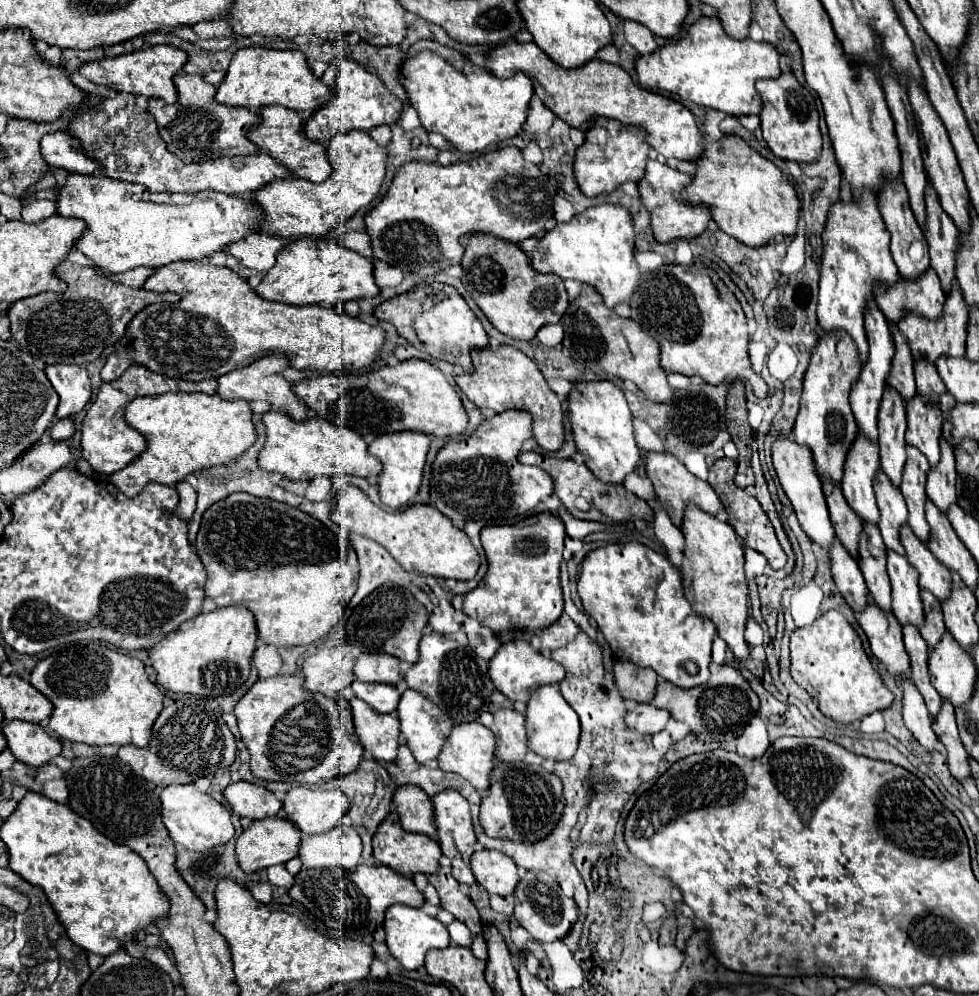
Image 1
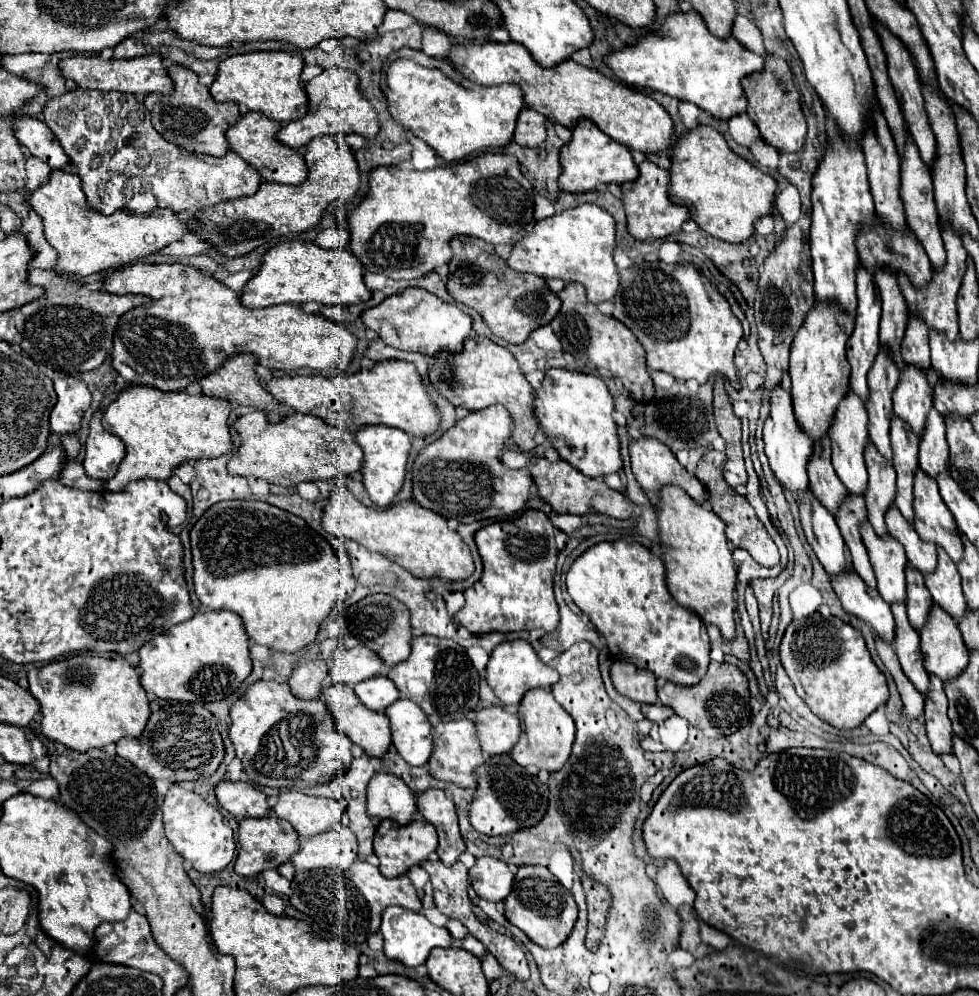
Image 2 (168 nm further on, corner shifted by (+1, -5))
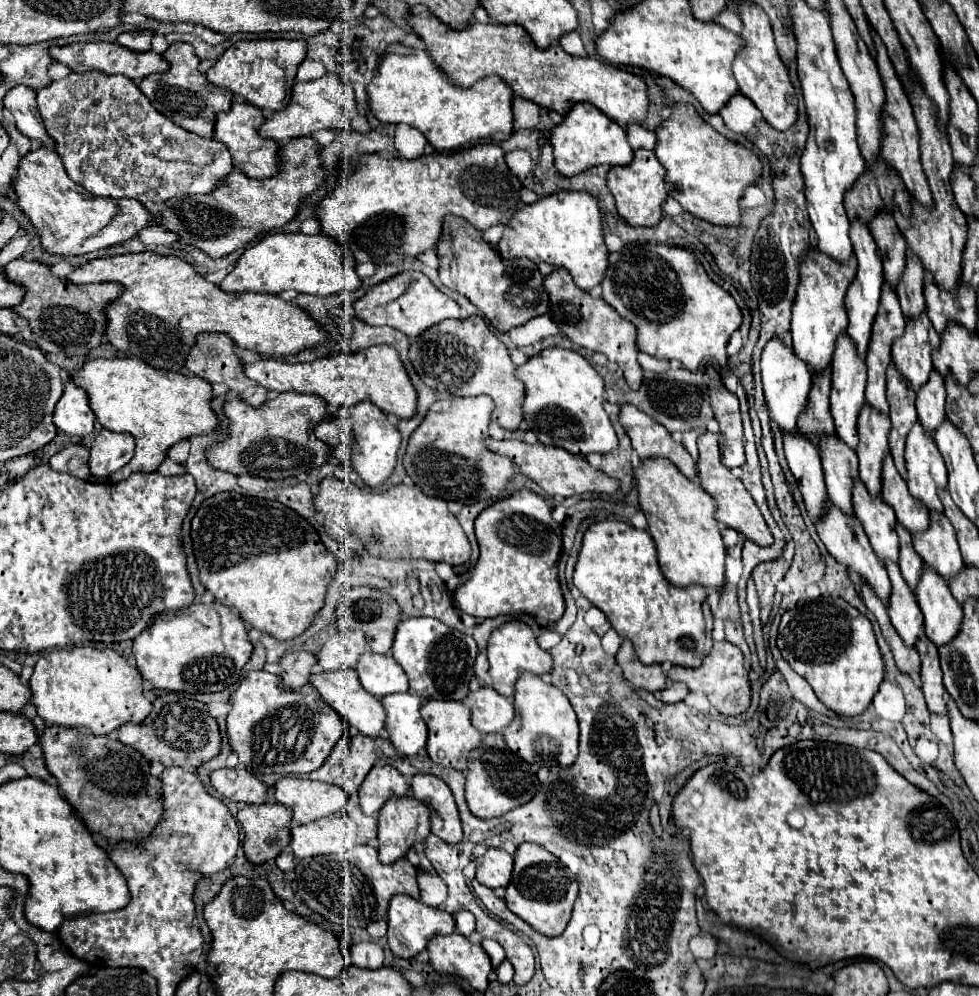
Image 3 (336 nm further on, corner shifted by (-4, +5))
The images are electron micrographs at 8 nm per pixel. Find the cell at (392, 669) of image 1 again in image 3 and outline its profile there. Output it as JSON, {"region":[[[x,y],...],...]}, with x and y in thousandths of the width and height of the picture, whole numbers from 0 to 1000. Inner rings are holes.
{"region":[[[344,634],[324,656],[324,668],[330,674],[363,670],[367,656],[375,654],[375,642],[367,634]]]}

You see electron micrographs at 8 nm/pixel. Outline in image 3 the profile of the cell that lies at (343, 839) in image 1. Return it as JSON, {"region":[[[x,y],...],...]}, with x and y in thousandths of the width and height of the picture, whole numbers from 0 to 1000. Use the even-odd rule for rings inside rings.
{"region":[[[334,818],[297,832],[297,852],[303,862],[348,856],[361,852],[363,846],[365,832],[354,818]]]}

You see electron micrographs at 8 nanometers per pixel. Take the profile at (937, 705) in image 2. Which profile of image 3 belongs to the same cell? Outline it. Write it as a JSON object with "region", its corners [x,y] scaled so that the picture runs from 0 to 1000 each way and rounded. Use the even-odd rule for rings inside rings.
{"region":[[[945,638],[939,640],[939,644],[935,646],[939,658],[941,658],[941,694],[945,698],[947,710],[951,716],[965,716],[967,708],[963,702],[963,678],[961,678],[961,670],[959,670],[959,656],[957,656],[957,648],[947,642]]]}

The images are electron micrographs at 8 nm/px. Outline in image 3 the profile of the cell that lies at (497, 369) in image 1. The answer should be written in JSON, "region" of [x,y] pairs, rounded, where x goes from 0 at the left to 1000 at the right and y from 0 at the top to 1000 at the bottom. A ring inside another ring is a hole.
{"region":[[[481,316],[477,320],[455,320],[434,330],[430,336],[420,340],[418,362],[430,383],[444,393],[467,399],[499,397],[506,405],[502,421],[514,431],[526,433],[534,423],[534,385],[526,381],[526,366],[520,360],[518,348],[504,336],[491,316]]]}

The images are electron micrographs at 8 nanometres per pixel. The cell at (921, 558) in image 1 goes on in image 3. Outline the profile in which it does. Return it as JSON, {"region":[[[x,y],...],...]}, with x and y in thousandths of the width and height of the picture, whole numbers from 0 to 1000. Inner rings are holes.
{"region":[[[906,457],[902,461],[902,481],[900,483],[902,483],[900,499],[914,511],[916,523],[920,527],[924,527],[931,535],[947,531],[949,529],[949,513],[945,511],[945,507],[939,501],[935,501],[928,495],[926,485],[914,471],[910,457]]]}

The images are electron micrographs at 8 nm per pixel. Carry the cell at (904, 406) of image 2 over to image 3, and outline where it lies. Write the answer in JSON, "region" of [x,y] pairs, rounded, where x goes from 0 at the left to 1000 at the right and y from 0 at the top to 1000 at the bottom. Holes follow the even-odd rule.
{"region":[[[947,314],[931,318],[924,322],[924,334],[912,342],[910,354],[916,370],[928,383],[928,387],[939,393],[947,385],[949,374],[953,372],[951,364],[951,346],[949,330],[953,328]]]}

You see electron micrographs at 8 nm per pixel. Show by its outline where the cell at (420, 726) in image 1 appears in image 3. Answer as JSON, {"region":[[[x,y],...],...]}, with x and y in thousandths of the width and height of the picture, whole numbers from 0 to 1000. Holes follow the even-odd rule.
{"region":[[[420,694],[393,698],[389,708],[395,718],[393,732],[403,752],[412,758],[428,756],[436,746],[436,730],[428,720],[428,698]]]}

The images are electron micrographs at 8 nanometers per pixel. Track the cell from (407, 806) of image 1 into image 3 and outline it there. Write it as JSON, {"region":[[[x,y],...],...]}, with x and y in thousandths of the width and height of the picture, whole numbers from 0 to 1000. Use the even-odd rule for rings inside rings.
{"region":[[[383,766],[367,792],[369,814],[373,818],[383,818],[397,800],[416,796],[418,796],[418,784],[401,768]]]}

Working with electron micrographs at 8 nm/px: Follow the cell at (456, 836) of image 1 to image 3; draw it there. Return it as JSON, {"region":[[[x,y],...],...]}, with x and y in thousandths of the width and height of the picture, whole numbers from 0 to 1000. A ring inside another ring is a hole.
{"region":[[[424,778],[418,786],[424,802],[440,812],[440,836],[457,846],[469,846],[473,840],[469,816],[457,786],[444,778]]]}

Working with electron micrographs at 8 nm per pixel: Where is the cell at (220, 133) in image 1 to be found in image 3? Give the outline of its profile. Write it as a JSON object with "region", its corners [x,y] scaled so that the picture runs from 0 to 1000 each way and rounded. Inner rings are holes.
{"region":[[[175,43],[173,49],[166,53],[166,59],[173,63],[171,73],[160,73],[148,77],[142,87],[148,93],[148,97],[154,101],[154,105],[175,117],[183,128],[203,136],[203,138],[218,138],[218,121],[224,111],[234,111],[236,109],[236,99],[238,93],[232,89],[226,89],[218,83],[211,81],[211,77],[201,69],[203,59],[199,55],[199,49],[193,43]]]}

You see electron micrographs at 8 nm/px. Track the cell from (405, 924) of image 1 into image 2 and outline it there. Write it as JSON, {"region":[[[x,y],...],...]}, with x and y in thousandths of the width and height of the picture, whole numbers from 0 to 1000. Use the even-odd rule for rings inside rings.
{"region":[[[396,911],[392,915],[388,935],[392,939],[394,961],[402,963],[402,965],[409,965],[415,971],[431,969],[437,963],[437,959],[443,951],[460,951],[460,947],[462,947],[462,941],[460,941],[456,931],[445,931],[433,919],[423,917],[419,913],[411,913],[411,911]]]}

